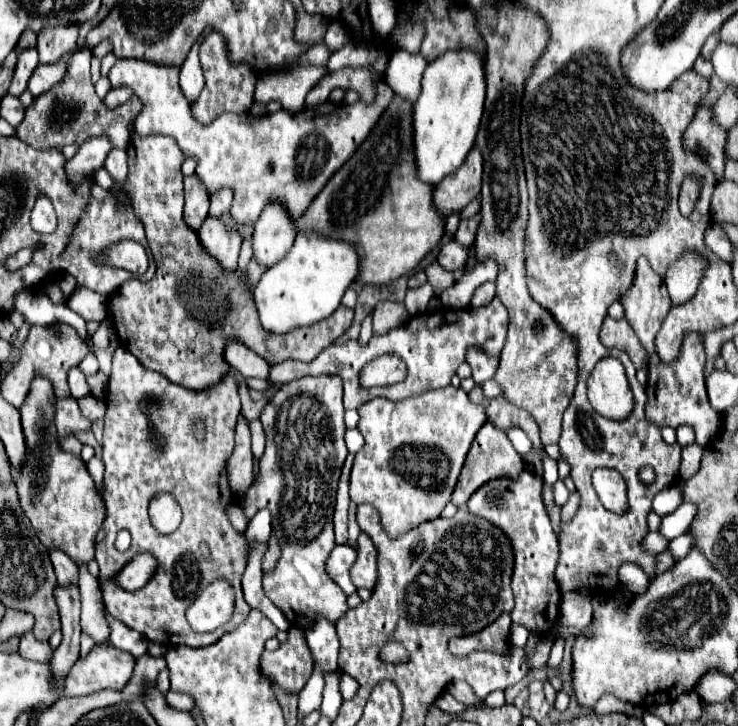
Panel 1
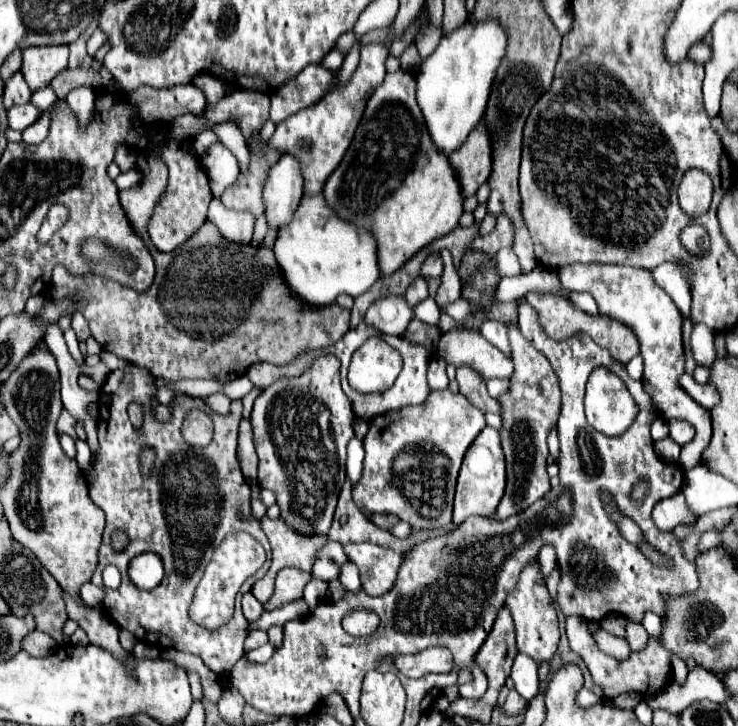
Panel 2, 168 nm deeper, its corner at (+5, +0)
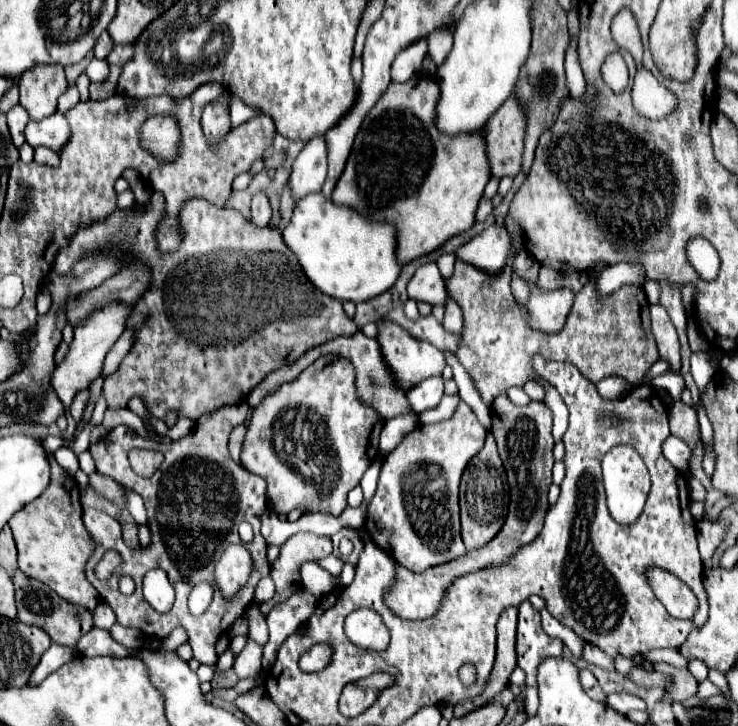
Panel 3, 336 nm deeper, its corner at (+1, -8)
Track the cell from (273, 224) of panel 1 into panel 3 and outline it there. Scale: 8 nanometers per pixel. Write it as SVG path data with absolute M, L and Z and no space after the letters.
M323 135L305 143L291 169L291 191L295 197L321 191L327 175L327 145Z

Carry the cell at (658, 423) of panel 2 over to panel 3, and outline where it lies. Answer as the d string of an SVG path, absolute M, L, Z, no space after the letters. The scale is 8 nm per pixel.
M669 435L669 439L665 441L665 447L663 447L663 453L665 453L667 461L679 473L687 471L687 465L689 465L689 459L691 459L691 449L689 449L689 445L683 439L677 439L677 437Z

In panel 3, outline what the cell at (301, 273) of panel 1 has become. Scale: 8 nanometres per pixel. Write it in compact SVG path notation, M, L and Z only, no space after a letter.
M311 193L297 203L289 225L283 229L283 239L285 239L285 245L297 255L305 275L309 275L309 281L317 283L319 291L325 291L325 295L339 301L359 303L365 299L373 299L385 293L401 273L401 265L395 255L397 251L395 227L385 221L367 221L351 207L335 205L323 193Z

